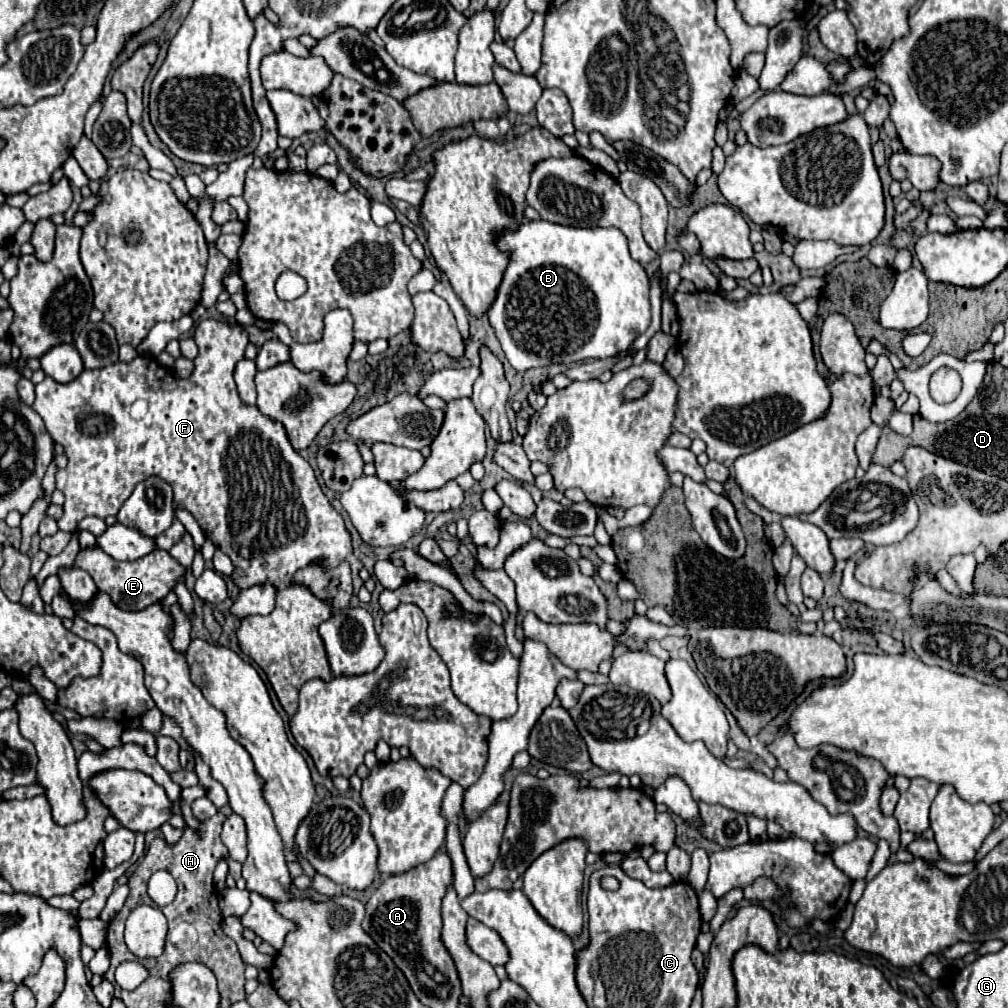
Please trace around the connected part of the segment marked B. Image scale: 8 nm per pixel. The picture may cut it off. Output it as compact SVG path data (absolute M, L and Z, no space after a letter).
M539 219L523 223L515 233L503 231L497 245L503 251L509 249L513 255L503 275L503 283L497 289L497 299L487 315L509 363L517 371L551 365L553 355L555 363L567 365L583 359L613 357L617 351L625 351L625 347L649 327L649 277L645 269L631 259L627 239L619 229L579 229Z

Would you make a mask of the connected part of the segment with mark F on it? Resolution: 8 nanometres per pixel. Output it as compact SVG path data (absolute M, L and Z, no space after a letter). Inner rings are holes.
M205 319L197 325L197 331L195 331L195 341L197 341L197 347L199 347L199 357L195 359L195 371L191 377L187 379L181 379L181 377L175 377L171 375L167 369L159 367L155 363L155 359L149 359L149 357L143 357L143 355L137 355L133 361L129 363L113 363L109 367L101 367L101 369L85 369L79 377L75 377L73 381L69 383L57 383L55 379L51 379L49 375L35 385L35 403L31 405L45 421L45 429L47 433L51 435L51 439L55 443L61 443L65 447L65 455L69 459L67 467L65 469L59 469L55 473L55 479L57 479L57 489L65 495L65 513L63 517L57 521L59 523L59 529L61 531L69 531L69 533L75 533L77 531L77 523L85 517L109 517L109 515L117 515L121 505L129 499L129 495L133 493L135 485L147 477L161 477L165 479L171 487L173 487L173 493L175 493L175 505L179 507L185 507L187 511L191 511L191 515L199 521L201 529L209 533L209 539L213 539L213 543L217 547L221 547L235 563L235 571L233 571L233 579L237 583L239 589L247 589L247 587L253 587L253 585L261 585L261 583L273 583L277 589L285 589L291 585L291 579L293 575L303 569L303 567L309 567L313 563L325 567L325 569L335 569L339 563L343 563L349 553L353 553L353 545L351 545L351 535L343 523L343 517L331 507L331 503L327 501L327 497L323 495L317 479L315 479L315 473L311 469L311 465L297 453L293 451L289 439L285 439L285 429L281 427L281 423L273 423L271 419L265 419L265 415L261 415L261 411L257 411L257 407L249 407L245 403L241 403L239 395L237 395L237 385L233 381L233 371L235 371L235 365L239 363L239 359L243 357L245 353L245 347L247 347L247 333L239 327L239 325L227 325L227 323L219 323L219 321L213 321L213 319ZM137 401L145 401L147 409L141 409L141 403Z

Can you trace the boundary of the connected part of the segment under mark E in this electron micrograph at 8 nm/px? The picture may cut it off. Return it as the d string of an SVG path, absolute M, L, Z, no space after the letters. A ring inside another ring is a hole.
M89 547L89 549L79 551L79 555L75 559L75 567L87 571L91 575L91 579L97 583L99 591L107 593L111 597L111 601L123 611L143 611L149 605L161 601L169 591L175 589L177 583L185 581L185 567L181 563L177 563L169 555L169 551L161 551L161 549L129 563L129 561L117 561L117 559L109 557L99 547Z

